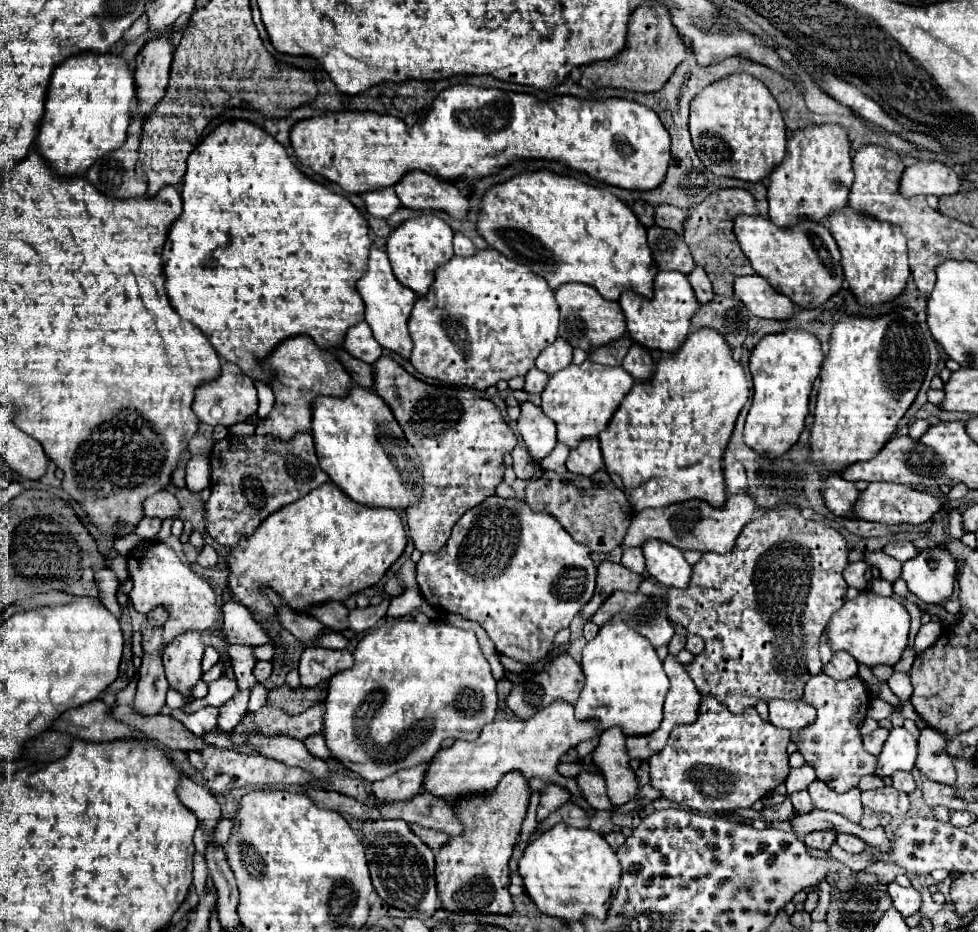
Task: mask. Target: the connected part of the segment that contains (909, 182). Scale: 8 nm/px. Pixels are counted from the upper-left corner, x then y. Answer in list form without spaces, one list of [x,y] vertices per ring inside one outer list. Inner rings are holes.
[[[917,162],[903,170],[899,180],[901,194],[911,198],[917,194],[923,196],[945,196],[955,194],[961,186],[961,176],[943,162]]]

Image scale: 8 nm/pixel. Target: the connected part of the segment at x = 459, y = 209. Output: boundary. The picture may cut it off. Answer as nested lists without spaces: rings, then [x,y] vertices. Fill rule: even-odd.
[[[419,170],[405,174],[403,180],[395,184],[395,194],[405,208],[413,208],[413,210],[443,210],[451,218],[457,218],[457,220],[465,220],[467,214],[471,212],[469,198],[463,196],[455,184],[441,180],[441,178],[435,178],[431,174],[419,172]]]

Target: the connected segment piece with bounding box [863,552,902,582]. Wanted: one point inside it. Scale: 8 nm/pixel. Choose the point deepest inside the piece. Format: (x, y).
(891, 569)

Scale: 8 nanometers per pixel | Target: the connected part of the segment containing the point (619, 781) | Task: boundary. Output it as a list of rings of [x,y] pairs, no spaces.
[[[609,728],[601,734],[599,746],[593,752],[593,762],[601,768],[611,804],[621,806],[637,798],[639,782],[629,766],[629,756],[625,752],[625,736],[621,728]]]

